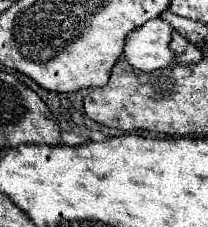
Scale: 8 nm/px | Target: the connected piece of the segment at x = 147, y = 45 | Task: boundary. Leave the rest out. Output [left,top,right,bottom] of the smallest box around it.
[122,18,177,72]

